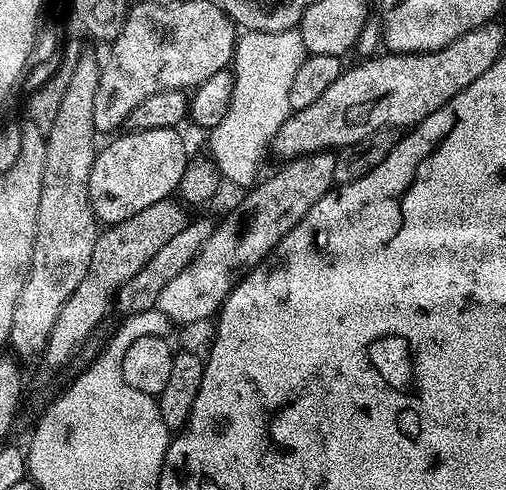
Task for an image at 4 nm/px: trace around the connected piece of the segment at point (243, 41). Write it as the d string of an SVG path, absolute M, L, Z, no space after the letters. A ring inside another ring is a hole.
M299 27L277 32L245 31L236 41L234 75L236 85L230 110L218 126L211 129L211 155L220 167L225 181L233 180L240 190L247 190L257 183L256 171L264 158L264 147L271 145L276 131L287 122L293 111L290 106L290 85L298 66L302 66L306 53Z

